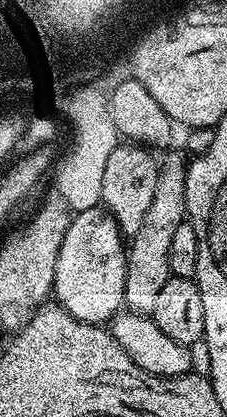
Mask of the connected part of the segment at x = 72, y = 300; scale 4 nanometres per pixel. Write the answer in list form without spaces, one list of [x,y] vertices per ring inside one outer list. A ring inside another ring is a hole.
[[[103,206],[88,208],[76,213],[63,234],[63,246],[59,246],[59,258],[55,266],[52,295],[56,303],[67,310],[79,322],[104,325],[112,321],[125,303],[125,279],[127,278],[127,244],[115,218]]]

